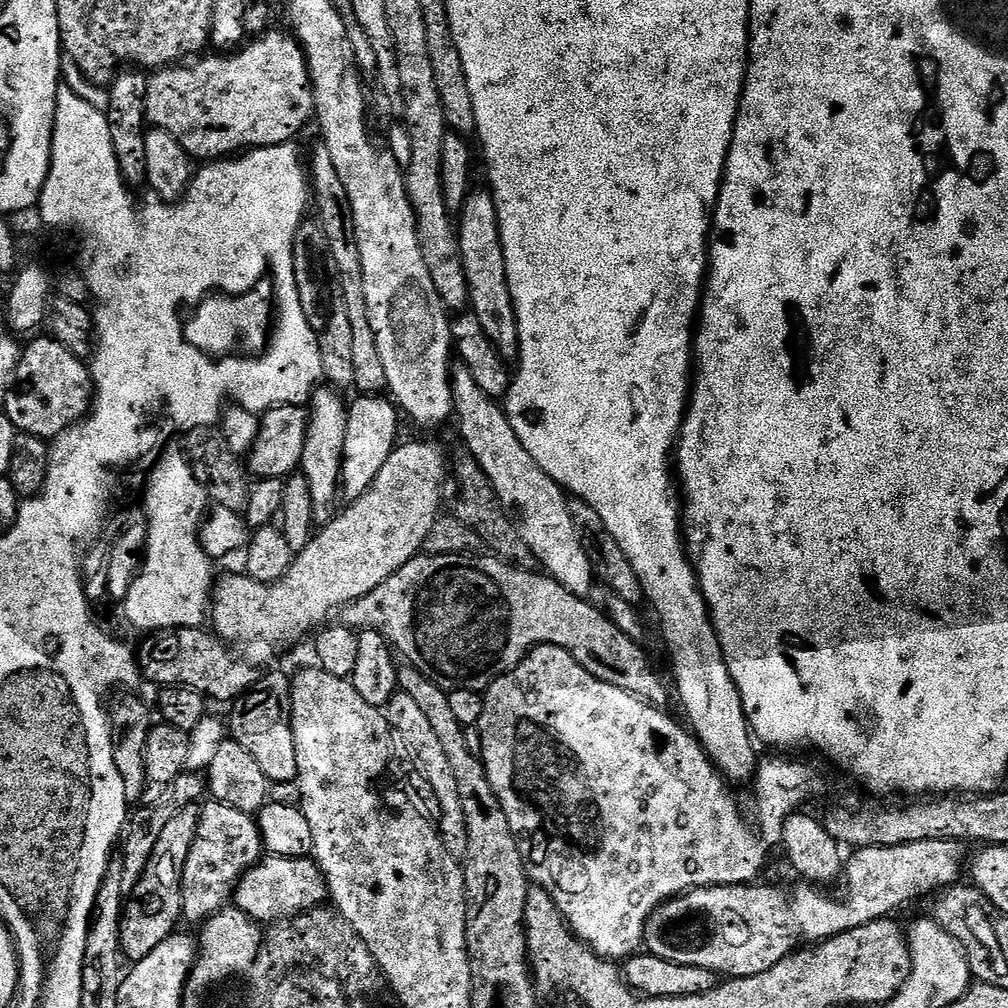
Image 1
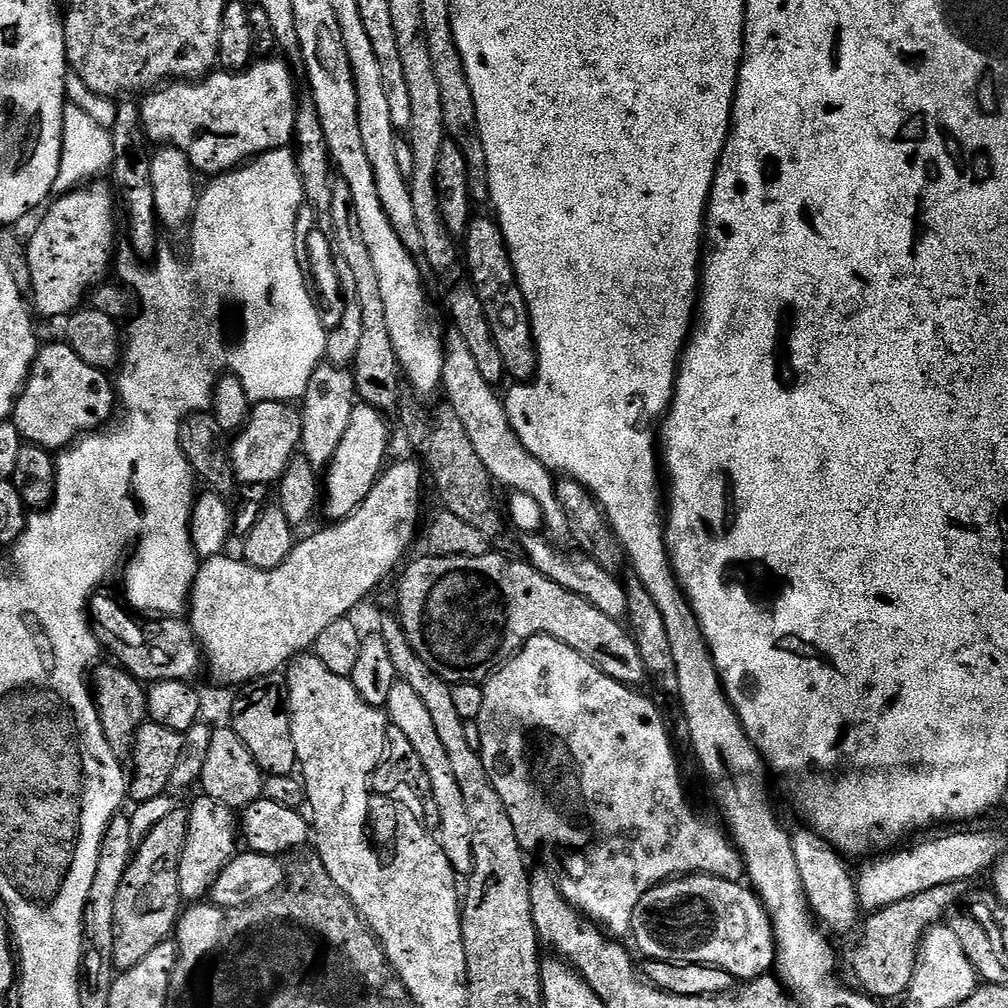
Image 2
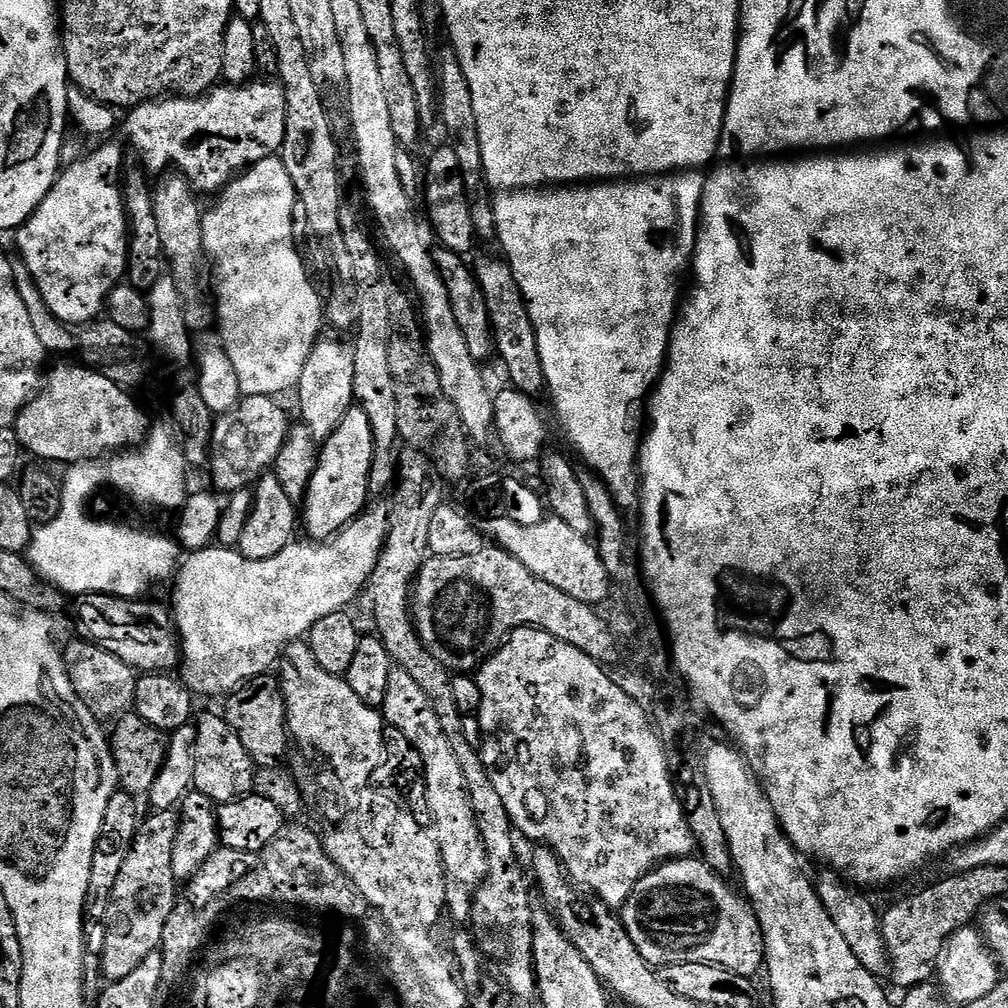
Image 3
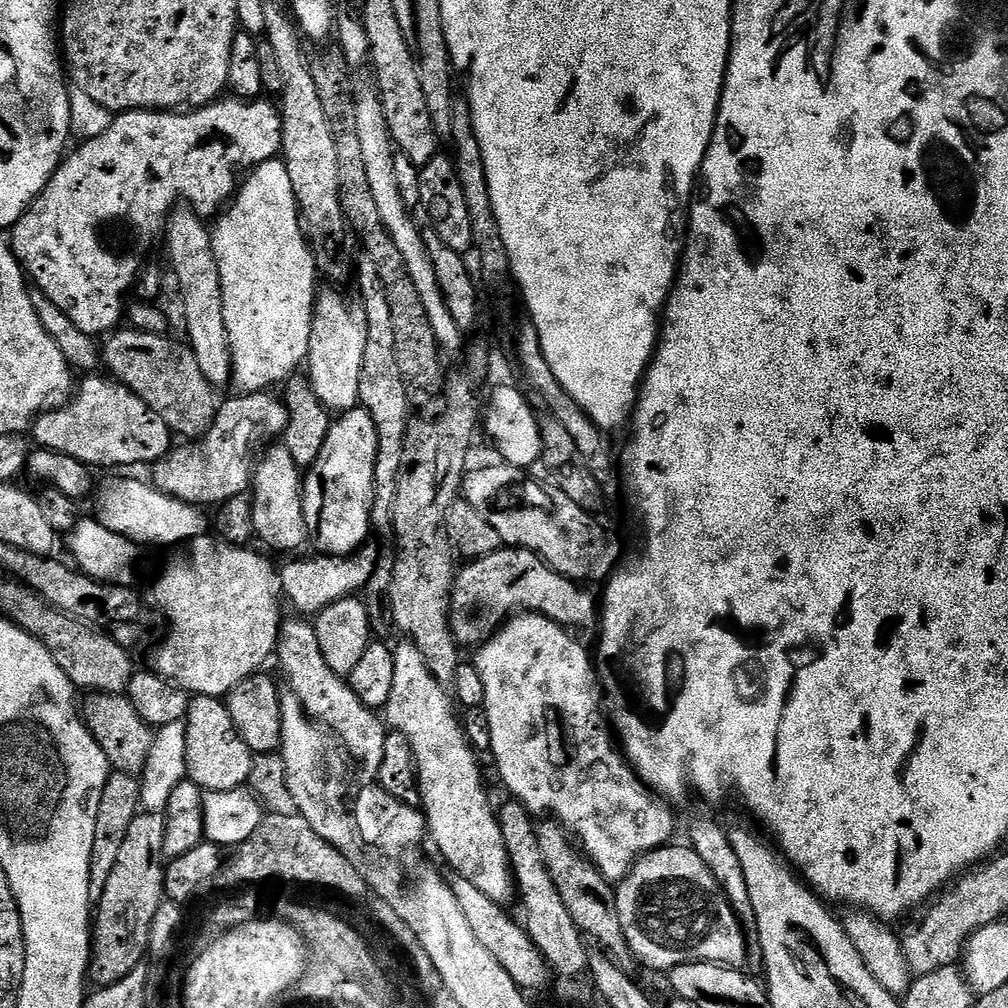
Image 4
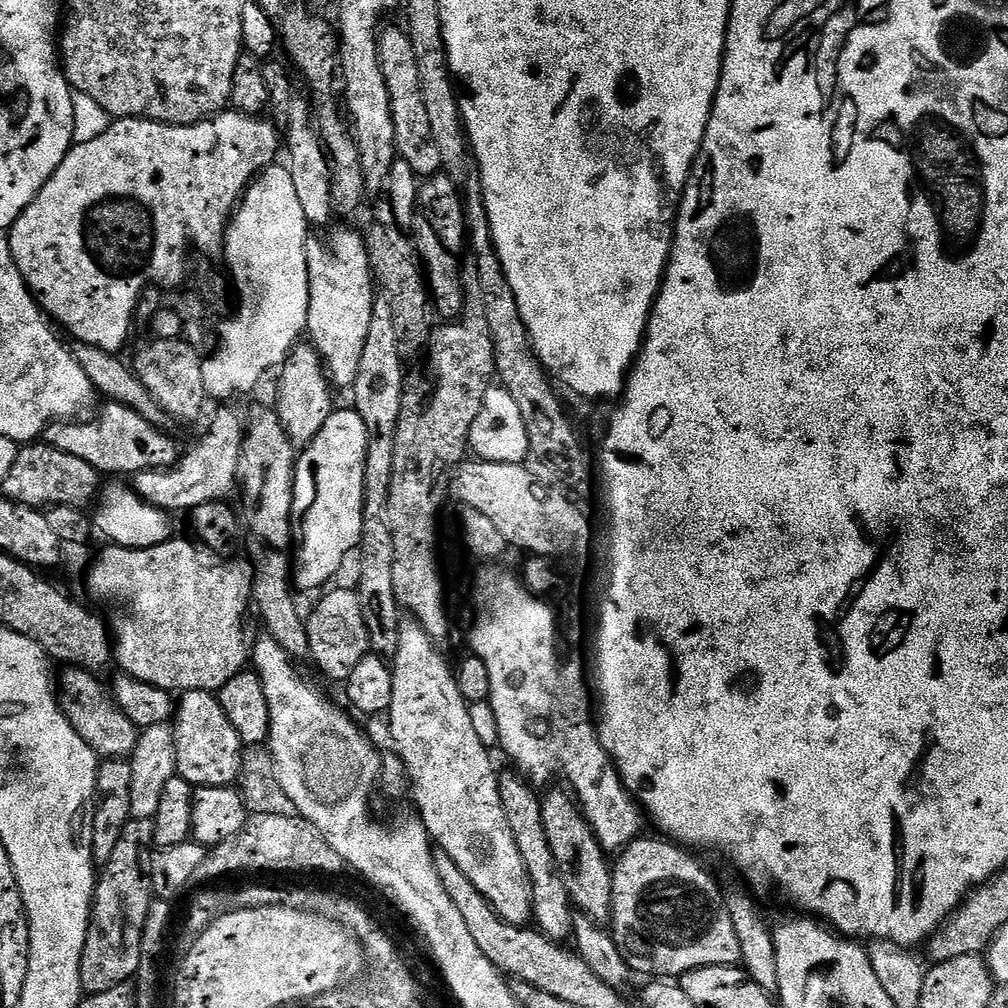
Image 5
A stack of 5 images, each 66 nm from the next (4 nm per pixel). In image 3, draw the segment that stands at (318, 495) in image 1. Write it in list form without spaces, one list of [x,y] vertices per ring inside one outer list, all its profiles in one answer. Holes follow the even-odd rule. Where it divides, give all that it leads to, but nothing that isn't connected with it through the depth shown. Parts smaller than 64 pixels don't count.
[[[321,338],[312,347],[310,358],[302,370],[302,378],[298,385],[300,392],[300,416],[303,425],[314,434],[318,442],[328,440],[334,430],[346,418],[346,414],[354,406],[354,354],[351,343],[343,344],[340,340]]]

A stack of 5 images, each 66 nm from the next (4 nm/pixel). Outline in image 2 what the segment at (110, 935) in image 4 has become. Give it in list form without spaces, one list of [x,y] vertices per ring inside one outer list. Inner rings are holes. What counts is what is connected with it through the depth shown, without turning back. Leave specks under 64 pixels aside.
[[[178,806],[135,847],[129,869],[118,889],[114,907],[113,965],[117,969],[133,968],[164,940],[173,935],[182,911],[178,886],[178,866],[188,833],[188,808]]]

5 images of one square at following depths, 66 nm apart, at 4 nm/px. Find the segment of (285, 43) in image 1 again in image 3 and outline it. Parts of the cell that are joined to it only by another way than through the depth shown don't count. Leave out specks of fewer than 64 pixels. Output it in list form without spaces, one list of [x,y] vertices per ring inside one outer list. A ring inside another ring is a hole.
[[[276,82],[260,83],[217,86],[203,96],[153,98],[127,113],[128,121],[123,121],[122,130],[124,126],[149,173],[164,174],[171,164],[177,164],[179,175],[187,178],[197,193],[219,193],[234,174],[277,155],[286,138],[284,89]]]

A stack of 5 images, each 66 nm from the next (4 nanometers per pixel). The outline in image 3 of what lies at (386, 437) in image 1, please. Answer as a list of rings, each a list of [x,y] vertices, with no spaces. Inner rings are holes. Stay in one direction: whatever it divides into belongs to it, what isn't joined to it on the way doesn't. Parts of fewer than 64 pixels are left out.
[[[353,406],[346,418],[342,418],[332,437],[323,441],[320,465],[314,470],[314,478],[310,480],[308,493],[302,501],[302,528],[312,535],[309,537],[313,541],[331,540],[365,511],[369,503],[367,500],[370,499],[368,475],[374,453],[376,447],[372,441],[370,418],[366,418],[363,408]]]

